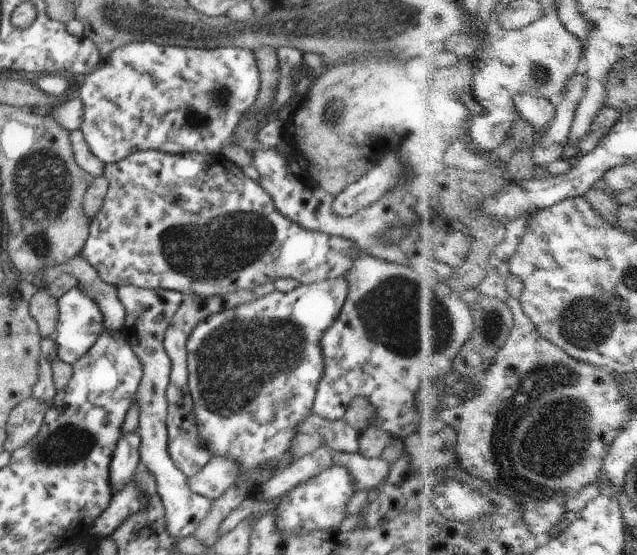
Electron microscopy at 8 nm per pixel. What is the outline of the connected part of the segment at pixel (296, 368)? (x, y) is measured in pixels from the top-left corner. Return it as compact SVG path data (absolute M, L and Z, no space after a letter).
M342 277L318 281L315 283L299 284L294 290L288 292L274 291L246 304L234 306L230 309L224 309L219 313L210 315L200 321L188 335L186 341L187 350L187 387L193 400L193 413L198 429L201 446L207 449L212 457L228 457L235 460L238 466L234 466L235 473L239 477L245 472L256 471L257 466L275 463L276 470L274 475L286 470L294 461L296 461L293 452L290 450L295 437L297 436L296 426L312 412L313 400L317 393L318 383L321 381L325 366L321 347L321 338L328 330L329 326L336 320L340 314L344 301L348 294L347 280Z

